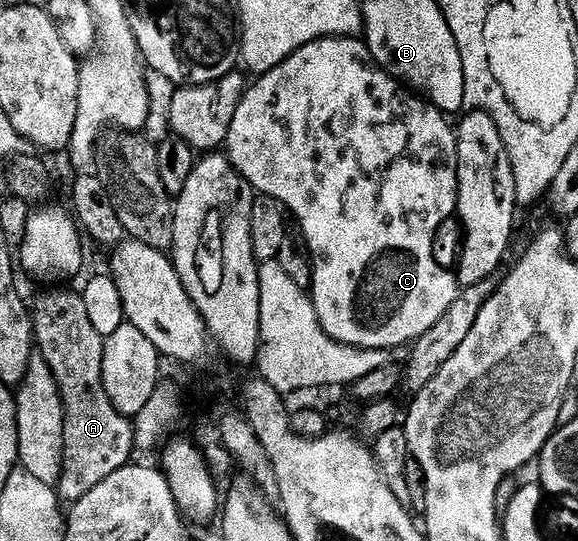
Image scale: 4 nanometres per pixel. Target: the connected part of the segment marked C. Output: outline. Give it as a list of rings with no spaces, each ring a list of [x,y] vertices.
[[[353,36],[350,38],[319,38],[310,44],[306,44],[302,48],[298,48],[298,52],[294,52],[282,64],[278,64],[273,70],[267,70],[265,74],[259,75],[255,79],[256,83],[249,85],[244,91],[244,99],[238,104],[238,112],[234,112],[234,124],[230,124],[230,132],[228,133],[228,141],[226,143],[226,156],[232,161],[234,167],[243,178],[252,185],[253,191],[259,192],[266,197],[272,197],[280,202],[280,205],[286,208],[289,215],[292,214],[300,221],[300,230],[304,233],[302,237],[303,245],[307,247],[307,252],[311,257],[312,263],[312,282],[310,287],[310,297],[318,320],[322,324],[322,328],[333,338],[335,342],[341,342],[347,346],[353,346],[359,350],[387,350],[395,351],[395,346],[407,347],[409,344],[415,343],[416,339],[423,337],[424,334],[430,332],[436,324],[438,324],[450,307],[454,304],[458,295],[458,278],[455,273],[452,274],[448,270],[443,270],[440,267],[440,262],[436,259],[436,254],[432,251],[432,245],[436,242],[436,233],[440,230],[440,225],[447,220],[448,217],[453,217],[456,214],[456,201],[458,200],[458,152],[456,151],[456,131],[449,115],[443,114],[441,110],[432,105],[431,102],[417,96],[407,86],[399,83],[396,79],[391,78],[388,73],[381,68],[372,58],[372,53],[368,51],[367,42],[359,37]]]

